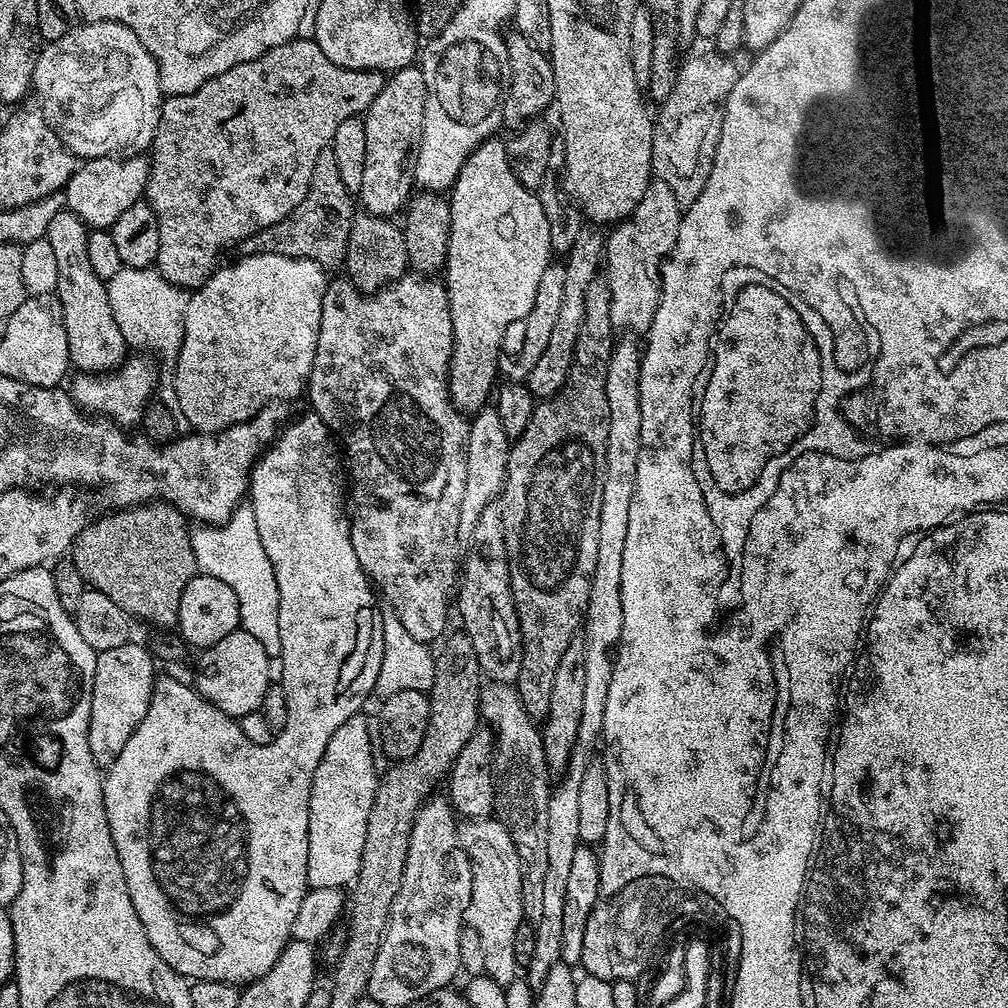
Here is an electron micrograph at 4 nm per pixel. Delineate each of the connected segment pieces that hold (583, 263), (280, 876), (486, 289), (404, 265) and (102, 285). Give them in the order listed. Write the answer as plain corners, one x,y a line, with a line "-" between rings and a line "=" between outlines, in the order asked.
585,226
581,228
578,238
574,238
574,246
566,253
563,261
566,270
566,283
562,293
562,303
558,309
558,319
554,331
550,333
550,342
546,350
542,350
542,358
534,362
534,370
530,370
526,385
537,401
551,400
562,390
566,378
570,374
570,366
574,358
574,350
578,342
578,330
582,330
582,318
586,310
584,292
590,290
590,282
598,279
602,272
602,261
606,256
606,236
599,227
=
318,418
311,419
300,420
292,425
289,423
277,435
268,451
257,460
250,477
250,503
254,510
254,519
258,522
258,534
262,534
262,546
266,546
270,566
274,566
274,578
278,586
278,626
282,638
279,659
284,660
278,680
284,685
286,694
286,726
275,733
266,746
254,746
254,742
250,742
250,738
242,734
239,723
218,710
218,706
202,698
191,683
183,684
180,680
160,678
152,689
150,710
146,710
146,718
142,718
138,730
130,734
130,742
126,742
122,754
118,754
118,758
102,776
106,822
110,822
114,850
118,850
118,862
122,862
122,874
126,874
126,890
130,894
134,910
138,910
138,922
142,922
142,930
146,930
146,938
150,938
150,946
158,950
162,962
166,962
166,966
170,966
189,981
217,980
247,986
254,980
262,979
270,966
278,962
282,950
292,939
294,918
298,918
302,898
306,898
309,890
308,827
314,770
318,770
318,762
322,762
326,742
330,742
334,730
338,730
338,726
342,726
342,722
346,722
351,716
357,715
361,711
360,707
367,702
368,695
371,697
375,693
378,666
382,666
384,643
378,596
372,581
362,570
362,562
358,562
358,554
354,554
350,516
346,511
346,472
342,467
342,456
328,427
=
489,138
483,144
477,146
470,158
462,166
460,176
450,189
447,197
448,209
450,210
450,242
448,243
448,263
442,280
448,290
448,305
450,306
450,322
452,323
452,357
448,363
448,399
453,408
464,414
475,414
489,403
494,392
492,383
498,380
500,357
504,344
504,335
508,332
511,324
519,325
527,320
530,310
534,306
534,294
538,294
538,282
542,282
542,274
547,270
552,256
552,247
549,242
549,223
546,222
546,214
542,214
542,202
539,195
533,189
522,186
512,173
512,167
508,161
508,149
505,141
500,138
=
360,214
352,221
350,242
346,250
343,267
348,268
347,279
355,288
365,294
375,294
398,282
409,271
410,261
404,233
399,223
387,216
369,216
=
62,210
50,218
48,235
46,239
54,249
54,259
58,262
58,286
54,295
60,300
60,305
64,311
64,325
66,326
66,342
68,343
68,359
73,369
84,374
108,374
120,367
124,363
130,352
130,345
126,338
122,336
122,331
118,328
114,320
113,311
110,310
110,302
107,298
107,283
98,274
94,274
94,269
90,263
90,257
86,250
88,245
89,227
81,222
73,212

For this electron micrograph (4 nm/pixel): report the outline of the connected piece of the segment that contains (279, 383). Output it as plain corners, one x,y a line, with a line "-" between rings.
256,252
243,257
237,264
232,264
229,268
224,266
217,267
216,271
208,277
205,284
200,285
190,295
189,306
186,309
185,316
185,334
182,338
182,344
179,355
174,360
176,365
176,384
174,391
180,399
181,413
192,416
193,429
202,432
219,432
222,428
228,428
231,424
245,424
251,420
256,413
268,404
279,401
280,396
301,395
302,387
306,382
306,368
296,364
304,355
311,353
316,346
316,339
320,333
320,323
322,322
322,298
326,287
325,269
313,260
303,260
302,258
290,258
289,256
279,256
273,252

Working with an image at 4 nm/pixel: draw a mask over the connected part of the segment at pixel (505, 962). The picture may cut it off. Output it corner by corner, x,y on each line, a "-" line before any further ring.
495,818
489,820
468,820
459,825
460,848
468,855
472,864
472,889
466,905
466,924
478,933
482,942
482,951
486,953
486,975
501,986
513,984
518,979
518,965
514,958
514,933
518,926
525,923
524,907
522,906
522,874
520,873
520,859
518,850
514,850
514,842
500,821

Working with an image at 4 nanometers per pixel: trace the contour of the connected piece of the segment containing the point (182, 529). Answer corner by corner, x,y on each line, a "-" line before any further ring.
153,502
151,504
138,504
134,508
121,508
119,510
109,511
109,516
100,516
93,524
85,523
80,532
76,535
76,543
70,549
70,559
78,566
78,574
82,574
85,585
89,588
96,588
106,598
111,598
117,606
122,606
122,610
127,612
133,621
145,620
148,624
153,624
156,628
176,628
180,623
180,605
184,603
184,591
196,575
198,569
194,550
192,549
192,534
190,531
189,517
183,512
178,511
172,504
163,502

